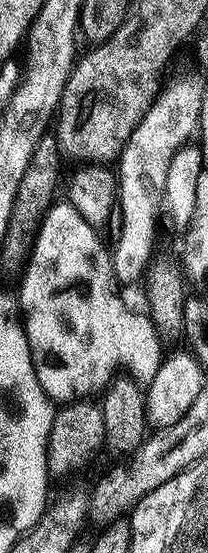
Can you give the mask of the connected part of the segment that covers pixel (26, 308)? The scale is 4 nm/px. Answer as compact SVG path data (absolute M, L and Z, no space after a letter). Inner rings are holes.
M61 200L55 201L53 206L51 206L50 210L47 211L43 217L42 225L38 230L37 239L34 241L33 251L25 266L24 275L20 280L20 282L22 282L22 288L19 292L16 292L17 299L20 301L20 314L24 319L28 344L32 352L32 360L36 368L36 376L40 380L44 392L50 399L58 404L69 404L79 400L86 400L94 396L97 390L99 390L99 392L105 391L110 383L114 381L119 371L125 372L139 384L148 384L152 380L152 376L156 376L156 372L160 368L164 357L164 351L162 351L164 342L158 331L154 329L154 323L150 321L145 313L137 314L136 311L129 310L129 308L126 307L125 300L118 295L120 286L114 276L112 254L108 246L102 243L102 237L103 235L95 230L92 224L88 224L88 220L84 220L84 216L80 216L80 212L76 212L76 208L69 200L62 200L62 202Z

